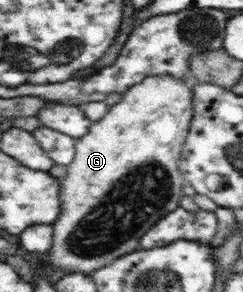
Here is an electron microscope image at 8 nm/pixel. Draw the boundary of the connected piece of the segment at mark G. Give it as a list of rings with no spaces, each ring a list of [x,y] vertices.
[[[170,75],[145,77],[141,83],[137,83],[125,91],[120,100],[110,106],[109,111],[101,120],[93,122],[87,134],[75,139],[76,153],[73,161],[67,166],[67,174],[59,180],[61,212],[59,212],[55,225],[52,225],[53,247],[49,249],[49,253],[45,253],[46,262],[57,275],[60,275],[62,270],[63,273],[91,275],[93,271],[105,267],[105,263],[110,264],[113,259],[117,259],[129,251],[142,250],[142,247],[137,243],[142,239],[141,235],[145,235],[161,219],[180,208],[180,199],[184,195],[182,187],[185,184],[183,174],[180,172],[180,155],[193,117],[192,87],[194,82],[192,78],[175,79]]]

